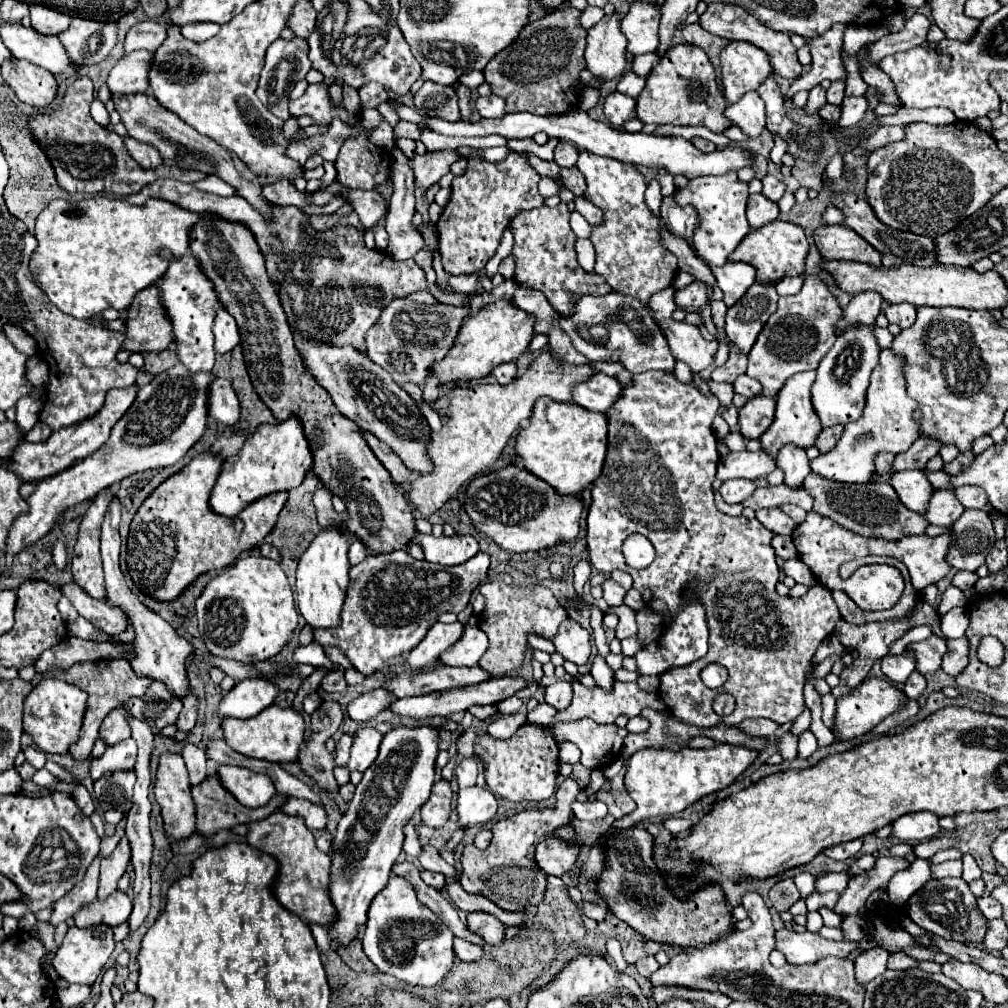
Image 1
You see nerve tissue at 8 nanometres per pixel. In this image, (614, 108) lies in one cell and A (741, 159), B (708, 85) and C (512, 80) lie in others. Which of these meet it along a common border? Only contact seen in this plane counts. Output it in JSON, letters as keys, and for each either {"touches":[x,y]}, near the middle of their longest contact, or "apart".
{"A":{"touches":[614,126]},"B":{"touches":[634,108]},"C":"apart"}

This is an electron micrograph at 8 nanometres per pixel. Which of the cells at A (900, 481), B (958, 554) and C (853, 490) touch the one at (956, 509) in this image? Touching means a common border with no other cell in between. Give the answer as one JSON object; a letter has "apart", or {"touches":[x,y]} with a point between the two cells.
{"A":{"touches":[928,500]},"B":{"touches":[957,519]},"C":{"touches":[925,518]}}

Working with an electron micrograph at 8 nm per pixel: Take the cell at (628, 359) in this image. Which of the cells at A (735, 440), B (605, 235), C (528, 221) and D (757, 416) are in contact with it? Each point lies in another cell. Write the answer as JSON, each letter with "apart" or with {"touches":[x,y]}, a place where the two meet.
{"A":"apart","B":{"touches":[631,296]},"C":{"touches":[584,297]},"D":"apart"}

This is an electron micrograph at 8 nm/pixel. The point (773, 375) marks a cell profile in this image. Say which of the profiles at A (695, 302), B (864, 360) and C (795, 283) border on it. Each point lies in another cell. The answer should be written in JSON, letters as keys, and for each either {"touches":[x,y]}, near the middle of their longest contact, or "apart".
{"A":"apart","B":{"touches":[826,352]},"C":{"touches":[795,293]}}

